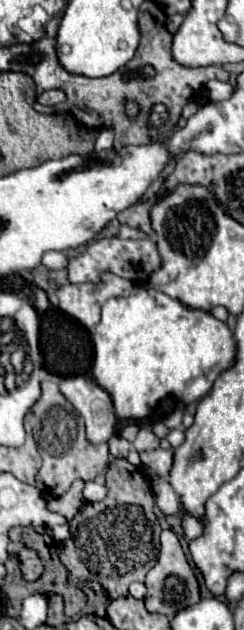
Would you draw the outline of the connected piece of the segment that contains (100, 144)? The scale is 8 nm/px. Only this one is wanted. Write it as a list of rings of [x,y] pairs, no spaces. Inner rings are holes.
[[[102,128],[98,132],[98,138],[96,138],[96,150],[108,150],[112,148],[112,142],[114,142],[114,132],[110,128]]]

